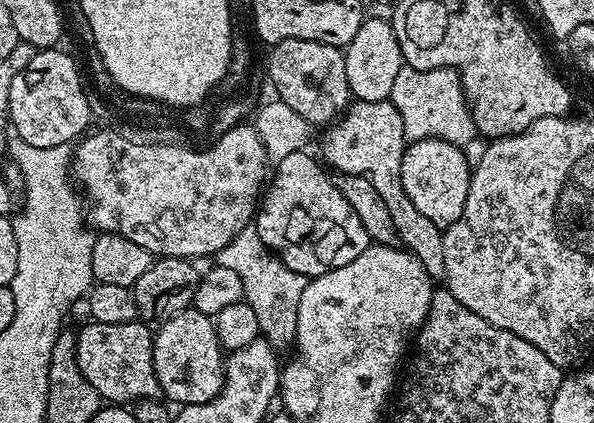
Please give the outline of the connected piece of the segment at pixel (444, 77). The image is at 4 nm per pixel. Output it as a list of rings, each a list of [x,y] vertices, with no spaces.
[[[403,66],[393,81],[390,100],[397,113],[401,113],[401,125],[405,125],[407,141],[416,143],[422,139],[440,139],[466,148],[467,142],[476,138],[471,107],[467,104],[459,73],[453,67],[417,69]]]

